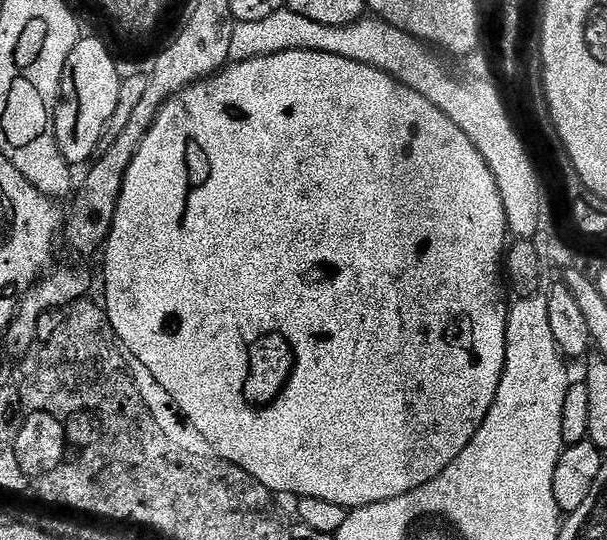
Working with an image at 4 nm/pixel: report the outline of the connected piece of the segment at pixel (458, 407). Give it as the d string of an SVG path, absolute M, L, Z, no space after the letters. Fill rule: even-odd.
M281 51L264 57L253 57L248 61L236 61L213 74L211 77L198 81L195 85L185 87L157 115L149 135L141 143L137 155L133 155L133 163L129 163L129 171L125 175L125 187L121 187L121 199L117 203L117 215L113 219L111 233L102 250L103 257L103 293L107 296L105 308L107 318L111 320L113 331L149 367L153 379L165 387L171 396L176 409L183 414L187 424L192 425L229 463L249 471L253 479L257 479L260 487L271 490L276 495L292 493L295 499L325 499L325 503L337 503L348 511L360 509L373 503L388 501L394 497L405 495L409 491L417 491L429 479L437 479L467 444L477 435L477 431L485 423L485 415L489 415L489 407L493 407L493 399L497 395L497 387L503 378L503 368L507 362L507 310L509 301L503 298L501 280L501 262L509 245L507 220L505 219L505 203L501 203L501 191L497 191L497 179L493 179L493 171L485 163L481 151L473 147L469 135L453 123L429 99L417 95L401 82L393 80L389 75L369 67L365 63L353 63L353 59L341 59L341 55L329 55L317 51Z

